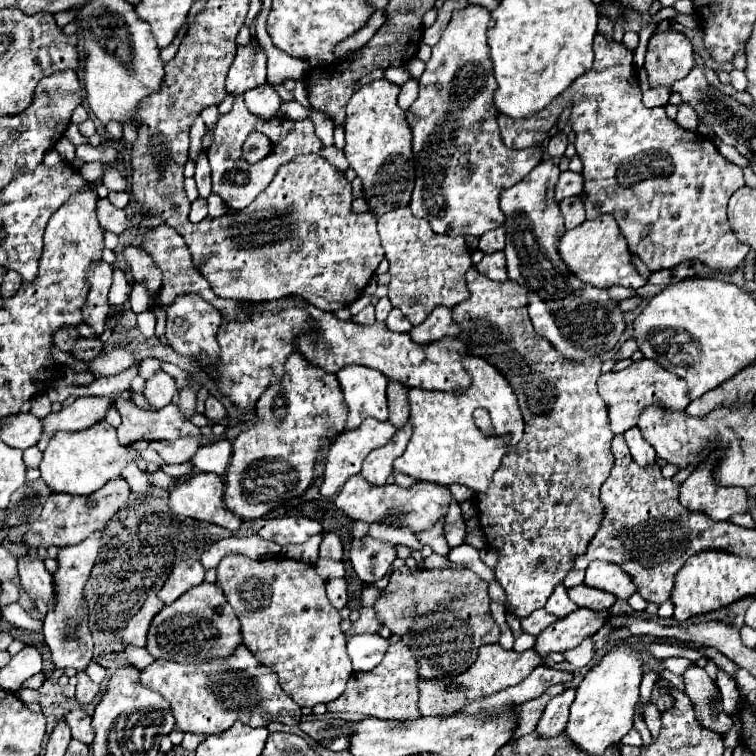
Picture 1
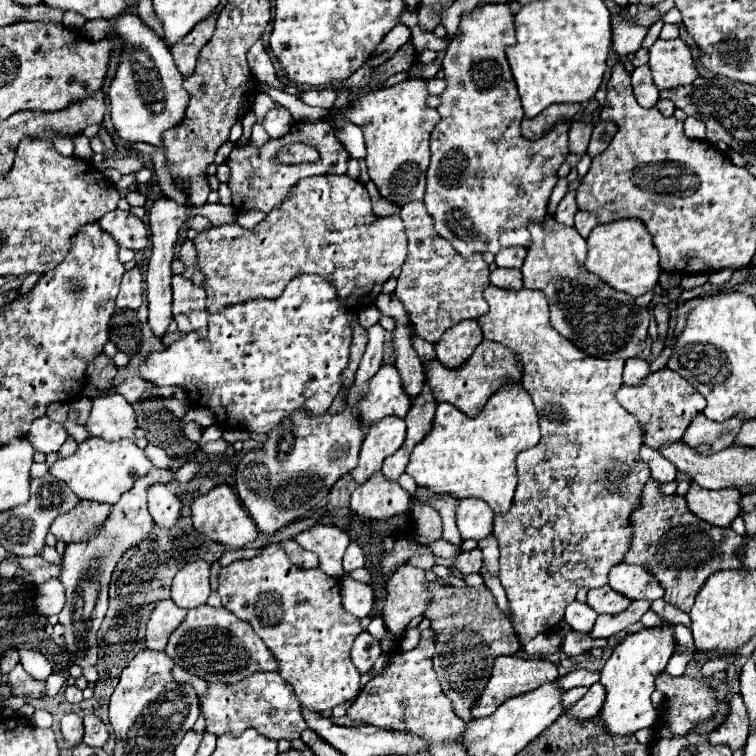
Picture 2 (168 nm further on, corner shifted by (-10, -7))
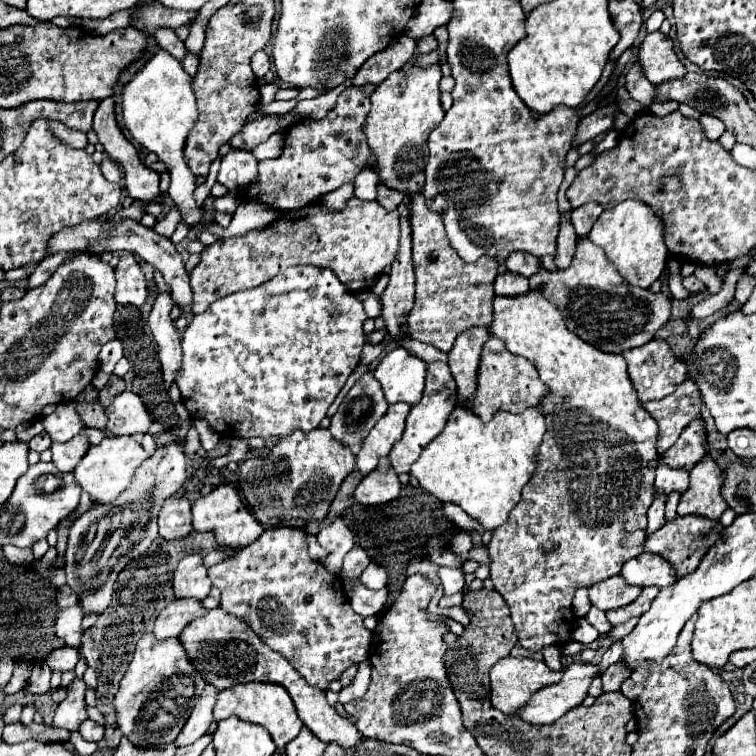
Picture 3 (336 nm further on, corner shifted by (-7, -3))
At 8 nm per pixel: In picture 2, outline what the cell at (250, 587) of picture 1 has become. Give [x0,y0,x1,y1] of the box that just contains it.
[218,544,362,712]

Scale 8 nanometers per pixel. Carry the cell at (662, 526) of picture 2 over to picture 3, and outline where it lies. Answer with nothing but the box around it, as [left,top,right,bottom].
[645,516,723,578]

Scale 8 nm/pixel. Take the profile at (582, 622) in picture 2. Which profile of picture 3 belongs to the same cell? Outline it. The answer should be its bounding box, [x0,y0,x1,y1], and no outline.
[585,606,613,634]

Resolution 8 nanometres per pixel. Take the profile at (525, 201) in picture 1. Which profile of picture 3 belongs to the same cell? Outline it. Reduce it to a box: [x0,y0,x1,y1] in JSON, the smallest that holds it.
[529,238,671,354]

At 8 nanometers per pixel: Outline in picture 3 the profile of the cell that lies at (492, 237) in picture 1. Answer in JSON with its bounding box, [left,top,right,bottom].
[505,252,541,278]

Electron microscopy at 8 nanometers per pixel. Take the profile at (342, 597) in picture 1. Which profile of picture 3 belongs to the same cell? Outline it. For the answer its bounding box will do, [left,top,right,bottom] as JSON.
[345,580,391,616]

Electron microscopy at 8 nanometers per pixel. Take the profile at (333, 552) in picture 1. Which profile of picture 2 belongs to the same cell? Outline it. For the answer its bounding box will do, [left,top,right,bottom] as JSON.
[344,544,364,572]

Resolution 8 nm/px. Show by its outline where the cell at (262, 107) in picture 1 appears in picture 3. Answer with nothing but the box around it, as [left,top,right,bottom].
[229,114,281,150]

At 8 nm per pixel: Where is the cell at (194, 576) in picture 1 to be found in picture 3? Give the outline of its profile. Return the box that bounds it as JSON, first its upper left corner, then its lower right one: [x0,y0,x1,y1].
[173,554,211,598]

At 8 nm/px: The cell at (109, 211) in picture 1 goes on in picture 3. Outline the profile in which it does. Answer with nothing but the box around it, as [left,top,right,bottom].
[49,218,193,310]

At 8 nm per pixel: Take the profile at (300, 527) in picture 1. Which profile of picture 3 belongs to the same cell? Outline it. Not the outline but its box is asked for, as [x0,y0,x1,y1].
[317,518,355,574]

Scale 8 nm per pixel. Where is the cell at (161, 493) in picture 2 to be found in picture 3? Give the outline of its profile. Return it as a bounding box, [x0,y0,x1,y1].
[159,498,191,540]

